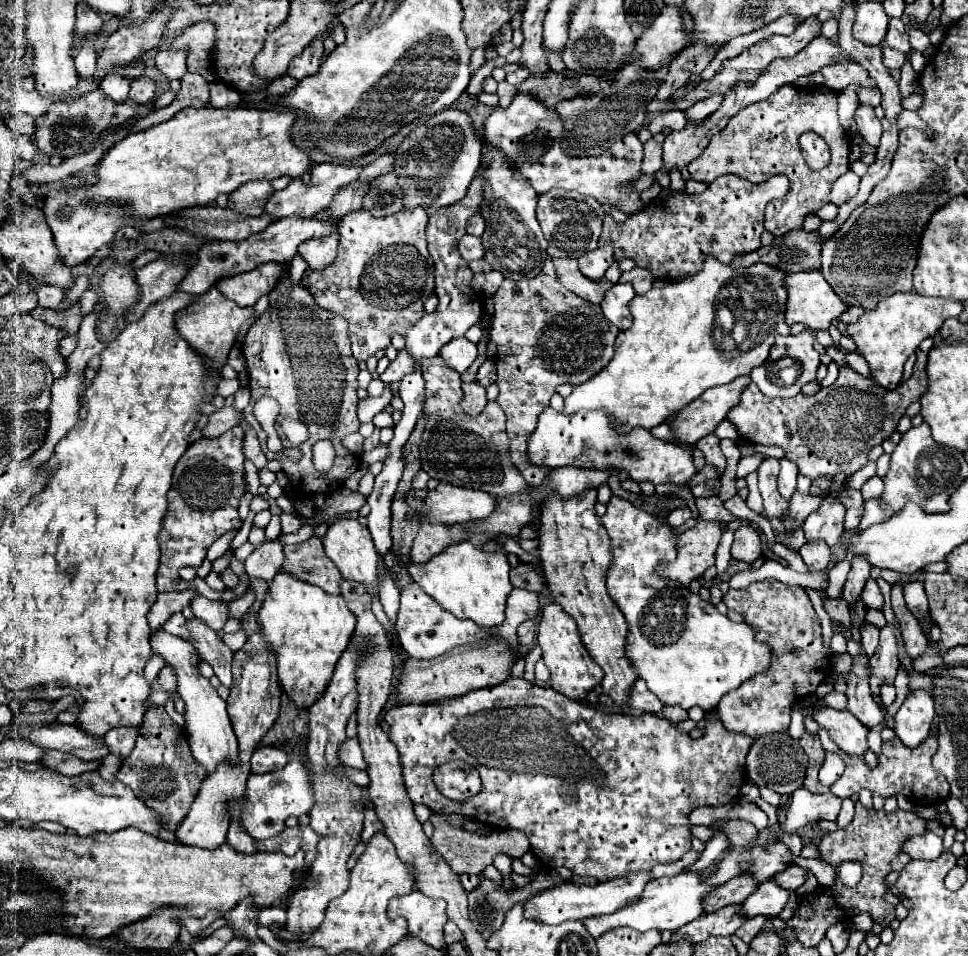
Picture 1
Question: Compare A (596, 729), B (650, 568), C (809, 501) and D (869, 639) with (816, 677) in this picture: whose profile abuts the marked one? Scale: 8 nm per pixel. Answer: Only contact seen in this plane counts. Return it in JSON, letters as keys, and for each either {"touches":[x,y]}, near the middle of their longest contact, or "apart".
{"A":{"touches":[733,731]},"B":{"touches":[756,674]},"C":"apart","D":"apart"}

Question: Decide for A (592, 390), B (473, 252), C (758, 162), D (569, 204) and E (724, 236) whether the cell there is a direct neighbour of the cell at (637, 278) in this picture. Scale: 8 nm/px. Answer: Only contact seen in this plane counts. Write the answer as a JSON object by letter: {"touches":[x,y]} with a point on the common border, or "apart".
{"A":{"touches":[645,292]},"B":"apart","C":"apart","D":"apart","E":{"touches":[647,269]}}

